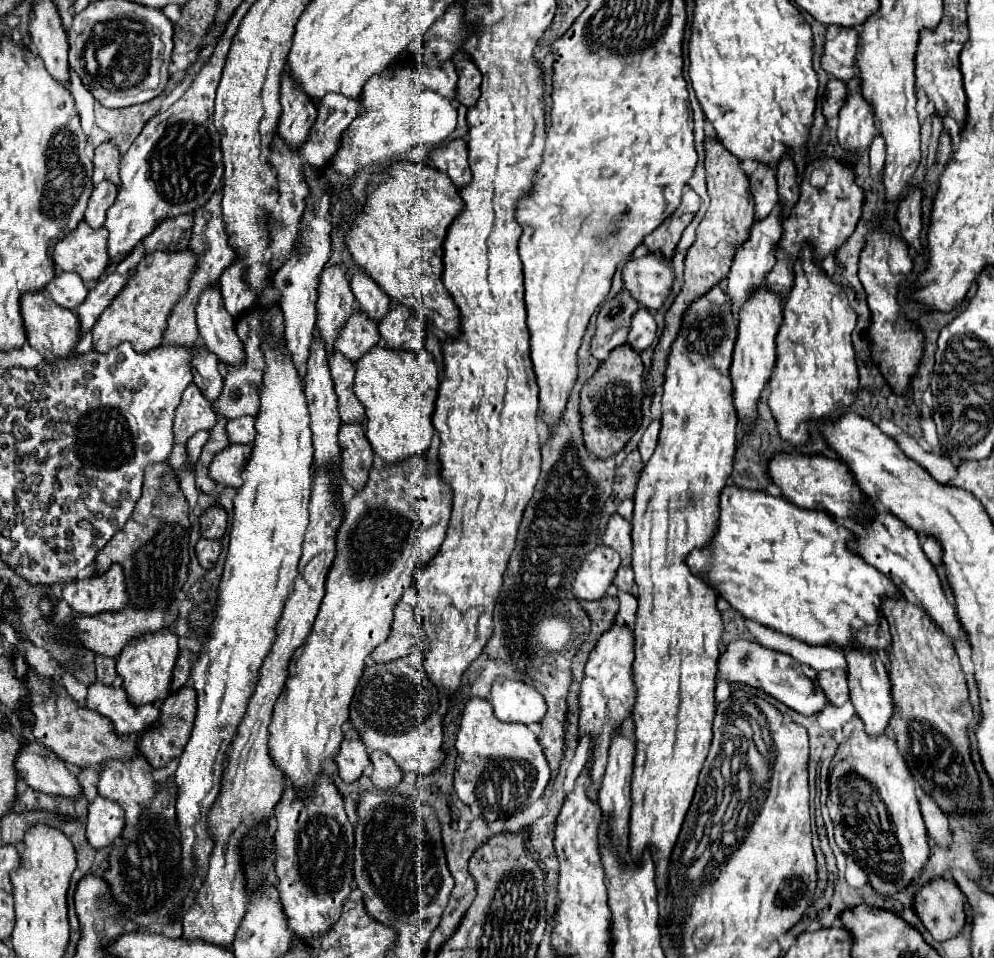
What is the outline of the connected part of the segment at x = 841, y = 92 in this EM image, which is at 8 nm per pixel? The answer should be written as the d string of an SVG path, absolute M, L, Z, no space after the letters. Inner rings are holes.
M830 79L828 81L828 99L824 103L824 115L828 119L836 119L840 109L844 107L844 101L846 101L846 95L848 95L848 89L846 89L846 83L838 81L838 79Z

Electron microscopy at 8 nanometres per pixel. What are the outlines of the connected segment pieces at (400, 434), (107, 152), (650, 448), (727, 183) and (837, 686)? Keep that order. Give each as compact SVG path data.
M374 347L356 363L354 393L366 409L366 437L386 465L408 461L430 449L434 435L432 411L438 389L440 369L426 351L408 353Z
M108 141L108 143L104 143L104 145L100 145L100 147L96 149L92 161L94 161L96 167L104 169L108 181L112 181L114 185L120 187L120 175L118 175L120 159L122 159L120 151L116 149L116 145L112 145L112 141Z
M654 419L654 421L650 423L650 427L646 429L644 437L642 437L642 439L640 439L640 443L638 443L638 451L640 451L640 455L642 455L642 461L644 461L644 463L652 457L652 453L654 453L654 449L656 449L658 433L660 433L660 421L658 421L658 419Z
M716 139L704 143L706 149L706 181L708 181L708 195L710 195L710 207L706 211L706 217L702 219L700 227L696 229L696 241L686 253L684 261L684 287L680 295L676 297L674 305L666 313L666 329L654 349L652 355L652 367L644 375L644 385L650 395L664 383L664 371L666 371L666 361L672 343L678 337L678 331L682 329L682 319L686 309L700 297L704 297L714 285L720 285L732 267L734 255L738 245L748 241L750 227L754 223L754 205L752 205L752 195L750 195L750 183L746 175L740 169L740 161L732 157Z
M828 669L818 673L818 685L826 693L828 701L836 707L842 707L850 699L848 673L846 669Z

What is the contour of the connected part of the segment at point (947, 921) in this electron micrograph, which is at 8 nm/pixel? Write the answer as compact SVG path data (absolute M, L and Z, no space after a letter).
M934 879L914 899L914 911L924 919L926 929L936 941L946 941L964 933L966 897L954 879Z

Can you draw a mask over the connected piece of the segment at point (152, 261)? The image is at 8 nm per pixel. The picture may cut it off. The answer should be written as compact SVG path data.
M192 249L184 251L154 251L140 261L136 277L128 281L126 289L118 293L118 297L104 309L96 325L92 327L94 349L110 351L120 343L128 341L136 351L148 351L158 347L164 339L164 329L168 327L168 319L180 297L188 291L188 283L196 271L198 257Z

